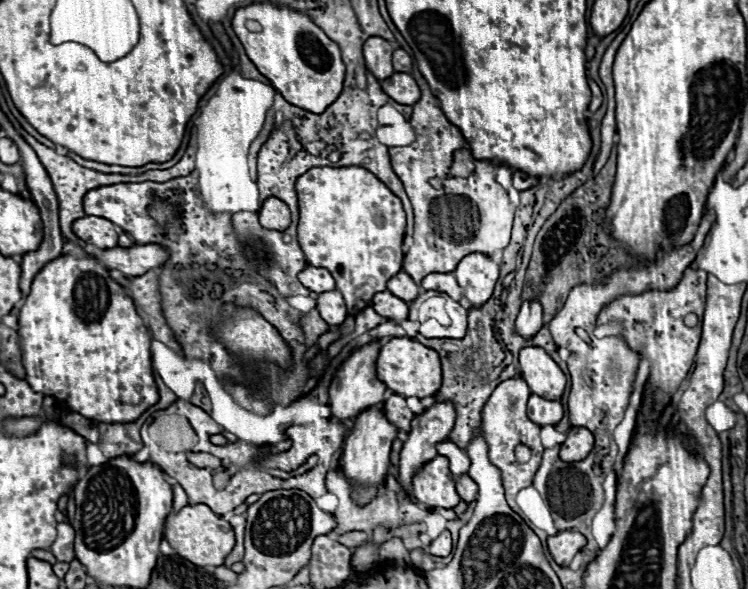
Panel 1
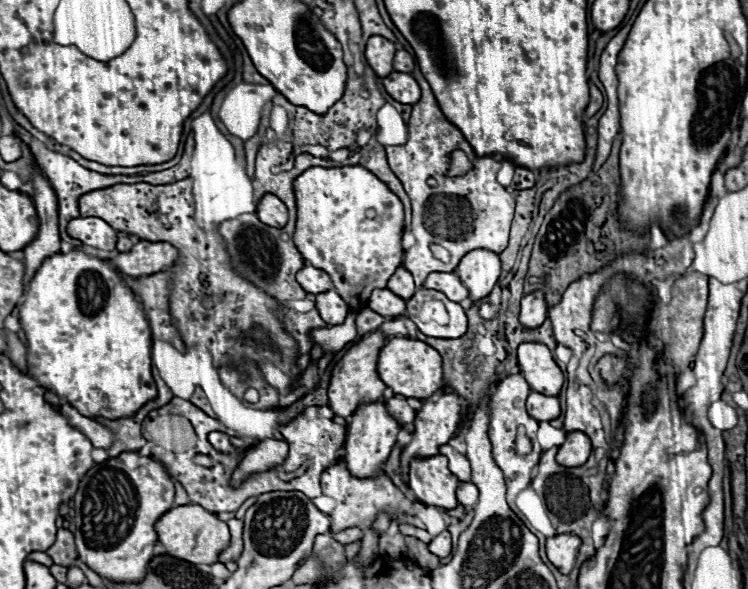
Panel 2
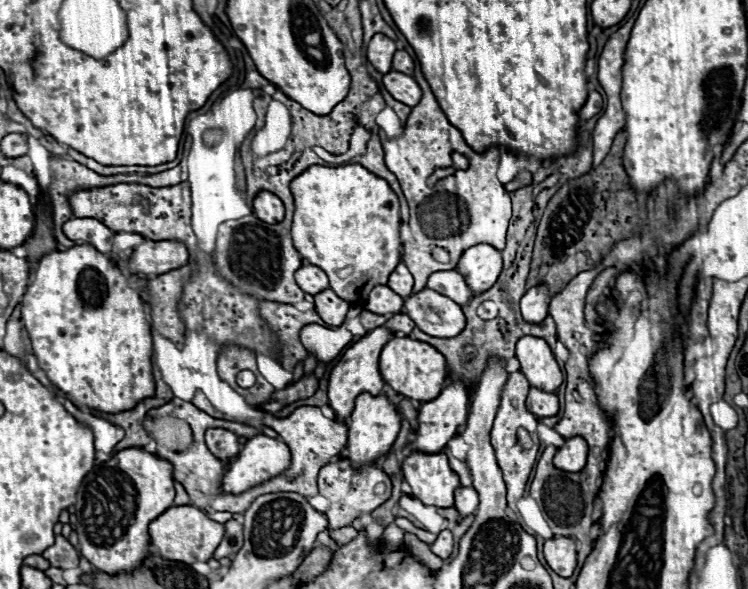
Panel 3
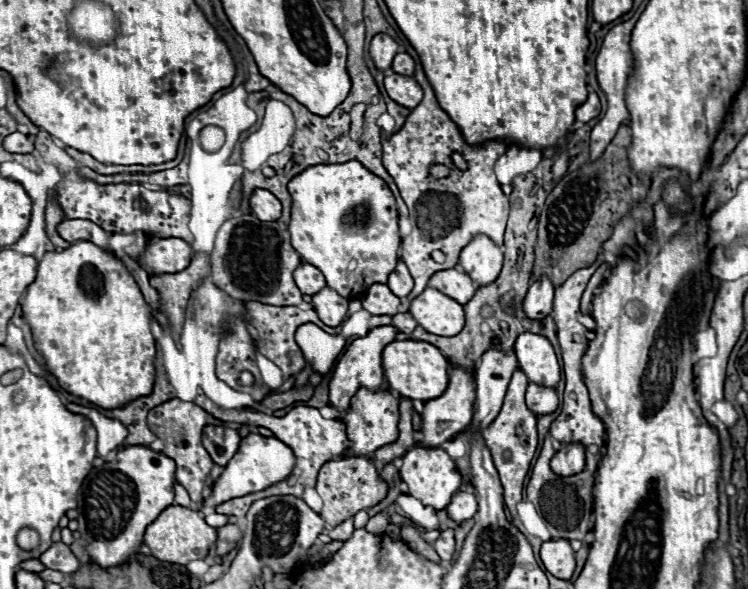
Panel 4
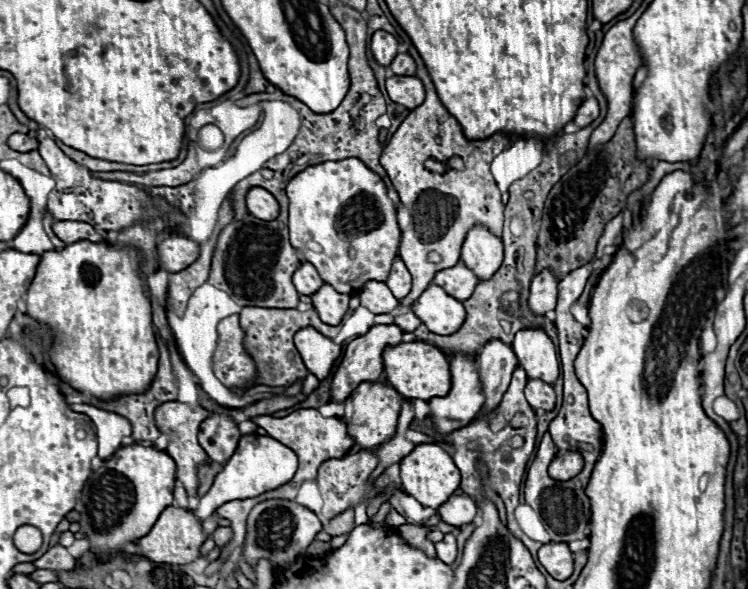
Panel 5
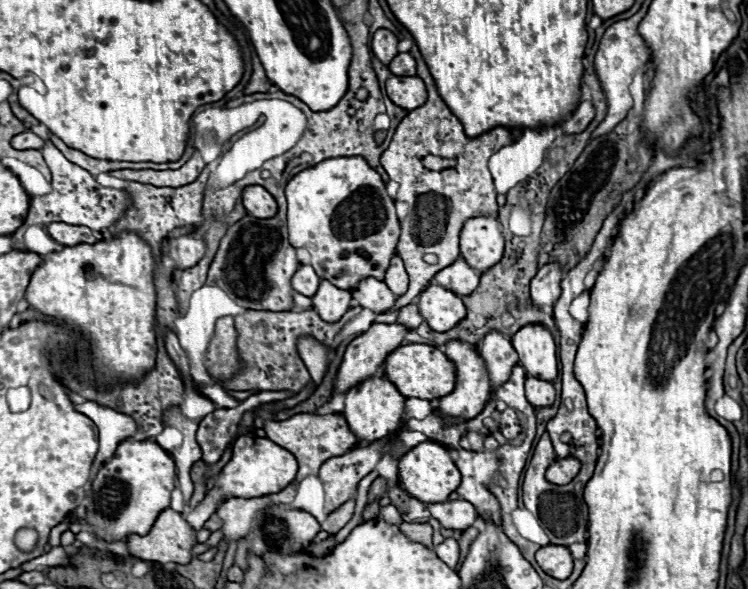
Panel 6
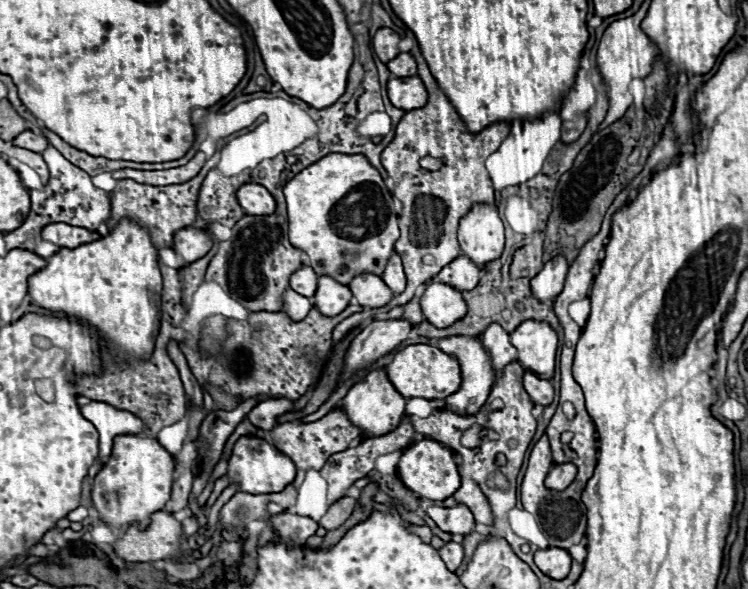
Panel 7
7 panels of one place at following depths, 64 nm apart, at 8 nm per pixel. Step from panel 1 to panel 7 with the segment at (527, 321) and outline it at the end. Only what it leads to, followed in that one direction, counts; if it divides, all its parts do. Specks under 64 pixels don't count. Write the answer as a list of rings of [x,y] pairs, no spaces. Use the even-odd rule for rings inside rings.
[[[556,256],[544,264],[544,268],[532,278],[532,292],[540,302],[554,300],[564,286],[568,274],[568,262],[564,256]]]

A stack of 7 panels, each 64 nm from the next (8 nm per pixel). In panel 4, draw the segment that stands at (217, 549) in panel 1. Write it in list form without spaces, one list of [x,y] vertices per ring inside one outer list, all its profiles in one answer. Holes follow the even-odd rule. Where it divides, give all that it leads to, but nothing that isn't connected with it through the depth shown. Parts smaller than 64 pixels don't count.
[[[168,506],[146,530],[144,544],[152,550],[150,554],[164,562],[188,564],[192,560],[204,560],[212,546],[216,546],[218,530],[208,526],[204,514],[200,510],[192,510],[186,506]]]

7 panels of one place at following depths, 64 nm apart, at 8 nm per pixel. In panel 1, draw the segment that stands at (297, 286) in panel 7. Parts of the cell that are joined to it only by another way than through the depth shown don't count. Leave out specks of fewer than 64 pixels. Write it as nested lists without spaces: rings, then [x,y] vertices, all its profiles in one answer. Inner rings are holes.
[[[308,266],[308,268],[304,268],[304,270],[298,274],[298,278],[300,278],[300,282],[302,282],[308,290],[312,290],[312,292],[316,292],[316,294],[320,294],[320,292],[330,292],[330,290],[336,288],[334,278],[332,278],[332,274],[330,274],[326,268]]]

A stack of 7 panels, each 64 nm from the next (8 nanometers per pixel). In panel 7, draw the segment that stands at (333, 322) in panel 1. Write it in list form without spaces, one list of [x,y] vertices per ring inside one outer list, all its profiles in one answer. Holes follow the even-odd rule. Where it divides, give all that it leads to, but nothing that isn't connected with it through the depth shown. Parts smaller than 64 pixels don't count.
[[[330,276],[318,278],[318,290],[314,294],[314,308],[324,316],[340,314],[352,300],[352,292],[348,286],[338,284]]]

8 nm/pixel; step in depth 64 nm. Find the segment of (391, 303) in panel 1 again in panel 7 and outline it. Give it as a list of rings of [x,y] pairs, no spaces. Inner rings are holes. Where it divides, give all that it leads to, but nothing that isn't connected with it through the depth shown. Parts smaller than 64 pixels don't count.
[[[360,274],[350,282],[350,290],[360,306],[364,308],[382,308],[386,306],[394,292],[374,274]]]

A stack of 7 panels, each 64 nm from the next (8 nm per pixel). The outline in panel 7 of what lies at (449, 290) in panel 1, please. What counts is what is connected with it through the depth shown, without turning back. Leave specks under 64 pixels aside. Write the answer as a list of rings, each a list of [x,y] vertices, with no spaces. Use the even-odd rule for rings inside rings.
[[[458,256],[448,266],[444,266],[434,280],[448,284],[460,292],[466,292],[466,290],[476,288],[478,280],[480,280],[480,268],[466,256]]]

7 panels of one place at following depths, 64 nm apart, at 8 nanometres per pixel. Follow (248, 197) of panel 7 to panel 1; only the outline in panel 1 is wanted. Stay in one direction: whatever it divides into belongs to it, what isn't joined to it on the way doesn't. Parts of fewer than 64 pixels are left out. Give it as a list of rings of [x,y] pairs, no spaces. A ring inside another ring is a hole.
[[[274,196],[264,200],[258,214],[260,214],[260,224],[264,228],[272,228],[272,230],[282,232],[282,230],[286,230],[290,226],[290,210],[288,210],[288,206],[282,200],[274,198]]]

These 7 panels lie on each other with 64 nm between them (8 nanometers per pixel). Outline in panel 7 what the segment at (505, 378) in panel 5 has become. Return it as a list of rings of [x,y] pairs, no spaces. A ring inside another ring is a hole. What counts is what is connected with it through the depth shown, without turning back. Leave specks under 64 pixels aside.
[[[490,324],[490,326],[484,330],[482,344],[484,344],[484,348],[490,352],[492,368],[494,368],[496,378],[502,376],[506,364],[516,362],[516,348],[512,348],[512,344],[510,344],[510,334],[504,332],[500,324]]]

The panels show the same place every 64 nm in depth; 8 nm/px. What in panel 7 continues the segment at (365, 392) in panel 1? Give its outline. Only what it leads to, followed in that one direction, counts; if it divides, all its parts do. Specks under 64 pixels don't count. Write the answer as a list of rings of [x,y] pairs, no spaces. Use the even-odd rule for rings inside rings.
[[[374,320],[362,328],[346,352],[342,382],[358,372],[364,372],[372,362],[390,354],[408,338],[410,330],[412,324],[408,320]]]

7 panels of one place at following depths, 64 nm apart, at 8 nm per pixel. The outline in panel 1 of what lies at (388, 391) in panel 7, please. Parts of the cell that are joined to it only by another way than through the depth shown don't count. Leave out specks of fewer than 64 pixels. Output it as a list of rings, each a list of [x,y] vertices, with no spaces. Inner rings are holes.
[[[368,408],[356,418],[350,436],[344,440],[344,454],[340,458],[340,468],[348,480],[354,480],[352,498],[358,506],[364,506],[376,498],[378,486],[384,482],[386,472],[388,472],[390,446],[392,446],[396,434],[398,434],[398,428],[384,418],[382,410]]]

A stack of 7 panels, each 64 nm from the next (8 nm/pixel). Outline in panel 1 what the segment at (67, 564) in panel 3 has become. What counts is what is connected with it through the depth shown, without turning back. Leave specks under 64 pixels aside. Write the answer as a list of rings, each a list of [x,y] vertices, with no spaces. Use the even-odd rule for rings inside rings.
[[[68,522],[58,524],[58,538],[54,540],[50,552],[56,556],[58,562],[72,562],[75,556],[74,552],[75,531]]]

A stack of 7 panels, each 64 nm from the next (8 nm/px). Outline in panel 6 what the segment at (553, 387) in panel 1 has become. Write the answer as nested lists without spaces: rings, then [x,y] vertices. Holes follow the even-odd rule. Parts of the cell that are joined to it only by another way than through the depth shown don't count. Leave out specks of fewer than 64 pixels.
[[[538,324],[522,326],[512,336],[512,346],[520,356],[520,366],[528,376],[552,382],[558,376],[556,344],[552,334]]]

